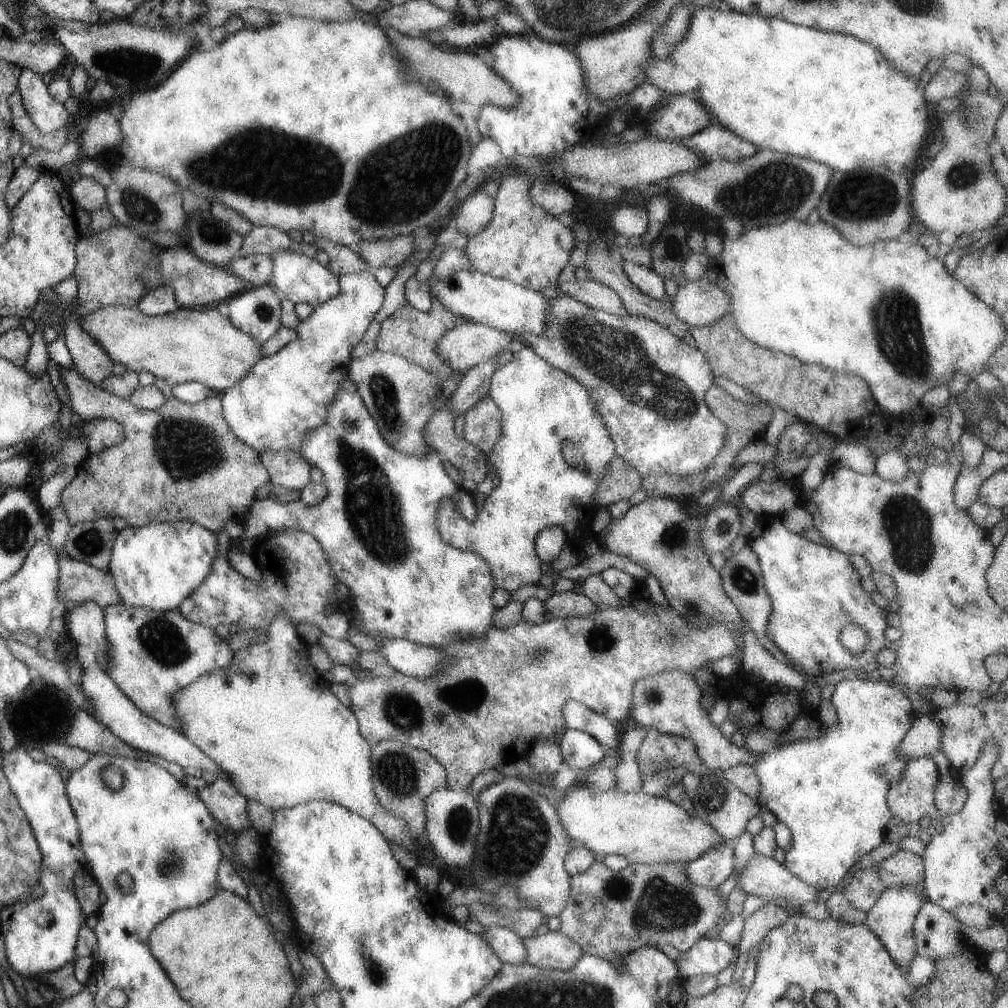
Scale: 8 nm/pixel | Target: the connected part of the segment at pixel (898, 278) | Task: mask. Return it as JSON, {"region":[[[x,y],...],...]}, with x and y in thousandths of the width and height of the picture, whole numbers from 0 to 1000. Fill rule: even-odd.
{"region":[[[782,217],[773,223],[762,223],[738,228],[733,238],[723,238],[720,234],[716,237],[718,248],[714,254],[703,258],[702,266],[712,272],[710,282],[724,293],[723,310],[729,317],[732,327],[748,341],[754,342],[791,355],[801,362],[812,362],[823,366],[828,370],[838,372],[847,371],[855,374],[861,381],[864,392],[875,411],[879,413],[901,412],[905,407],[914,404],[915,392],[933,381],[940,382],[947,369],[960,372],[964,381],[969,370],[979,367],[980,355],[996,337],[998,329],[994,325],[994,315],[978,306],[959,286],[956,286],[936,265],[936,260],[931,259],[926,250],[909,242],[898,241],[891,237],[870,239],[862,243],[851,244],[840,239],[830,226],[813,218],[811,222],[800,222],[799,219]]]}

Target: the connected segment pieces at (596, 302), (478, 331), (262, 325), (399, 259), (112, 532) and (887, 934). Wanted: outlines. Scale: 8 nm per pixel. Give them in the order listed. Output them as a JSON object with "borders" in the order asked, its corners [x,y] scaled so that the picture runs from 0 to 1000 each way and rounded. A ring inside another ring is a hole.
{"borders":[[[[583,275],[581,278],[569,277],[565,280],[554,281],[553,284],[558,292],[566,294],[581,304],[614,314],[625,313],[615,293],[608,286],[589,278],[587,275]]],[[[468,318],[455,321],[453,324],[442,328],[441,332],[434,339],[434,350],[436,356],[448,367],[448,372],[439,379],[440,383],[443,384],[444,392],[447,392],[454,385],[454,379],[458,379],[462,369],[473,361],[490,354],[491,351],[493,352],[495,349],[504,346],[511,335],[508,330]]],[[[269,283],[250,285],[225,300],[225,313],[236,327],[262,341],[279,323],[279,297]]],[[[397,233],[388,237],[358,238],[352,248],[369,267],[396,264],[413,250],[411,234]]],[[[109,513],[70,521],[64,536],[66,552],[105,566],[116,530]]],[[[880,879],[867,899],[860,905],[858,918],[877,936],[882,947],[897,965],[902,961],[905,951],[911,946],[906,930],[906,913],[919,893],[916,879]]]]}

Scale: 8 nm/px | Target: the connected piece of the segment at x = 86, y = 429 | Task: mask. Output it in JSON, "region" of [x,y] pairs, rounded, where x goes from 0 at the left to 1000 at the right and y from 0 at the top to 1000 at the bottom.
{"region":[[[93,416],[84,419],[80,433],[85,435],[89,451],[100,449],[124,436],[121,422],[111,416]]]}

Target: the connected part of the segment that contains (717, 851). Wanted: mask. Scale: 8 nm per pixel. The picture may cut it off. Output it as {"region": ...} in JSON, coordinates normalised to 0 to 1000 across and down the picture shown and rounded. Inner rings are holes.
{"region":[[[720,832],[684,855],[680,859],[683,873],[695,880],[711,882],[728,865],[727,842],[728,832]]]}

